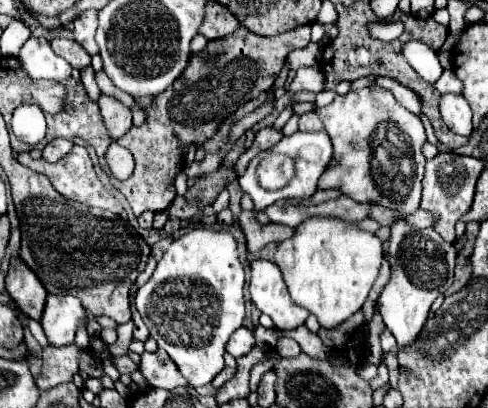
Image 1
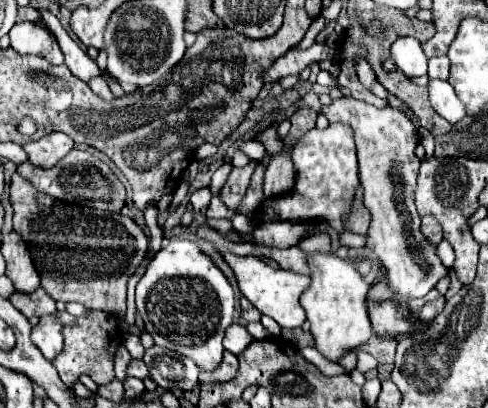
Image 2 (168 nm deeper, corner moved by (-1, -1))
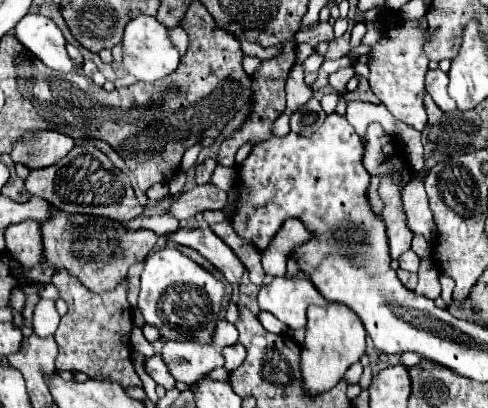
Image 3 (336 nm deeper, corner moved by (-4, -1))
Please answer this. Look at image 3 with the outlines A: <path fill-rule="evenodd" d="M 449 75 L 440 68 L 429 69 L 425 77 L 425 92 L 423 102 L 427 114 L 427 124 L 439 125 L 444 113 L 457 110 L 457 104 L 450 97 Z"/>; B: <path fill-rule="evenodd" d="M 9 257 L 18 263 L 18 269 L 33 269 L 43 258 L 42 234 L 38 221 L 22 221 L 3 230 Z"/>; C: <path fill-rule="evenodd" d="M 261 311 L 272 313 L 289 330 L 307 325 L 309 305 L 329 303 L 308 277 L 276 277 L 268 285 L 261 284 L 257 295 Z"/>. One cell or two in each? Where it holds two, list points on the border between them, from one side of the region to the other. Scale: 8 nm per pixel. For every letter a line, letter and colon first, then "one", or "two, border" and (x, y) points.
A: two, border (425, 92), (429, 94), (433, 102), (444, 112)
B: one
C: one

